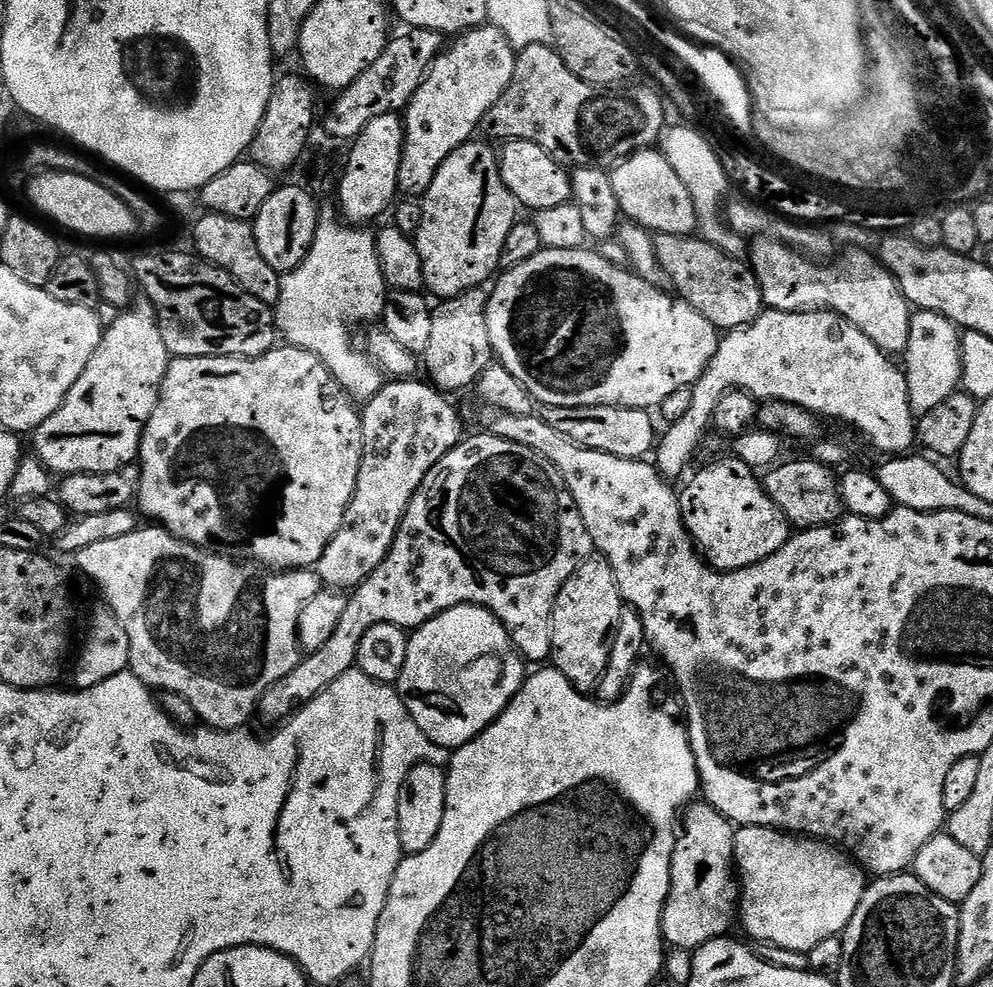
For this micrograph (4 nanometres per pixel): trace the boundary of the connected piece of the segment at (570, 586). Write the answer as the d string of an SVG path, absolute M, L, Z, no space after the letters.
M589 558L570 574L566 586L558 594L558 598L552 607L552 654L551 667L554 667L568 679L577 690L585 694L592 694L600 683L602 674L606 670L606 662L610 662L610 650L612 639L618 630L618 618L626 607L624 599L620 597L618 582L614 578L614 572L603 558Z

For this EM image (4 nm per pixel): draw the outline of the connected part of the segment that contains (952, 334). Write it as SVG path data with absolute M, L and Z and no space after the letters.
M917 311L910 322L910 338L906 350L902 354L902 371L906 378L908 397L913 413L917 417L926 415L934 406L946 402L950 394L960 388L960 338L961 333L955 324L933 312Z

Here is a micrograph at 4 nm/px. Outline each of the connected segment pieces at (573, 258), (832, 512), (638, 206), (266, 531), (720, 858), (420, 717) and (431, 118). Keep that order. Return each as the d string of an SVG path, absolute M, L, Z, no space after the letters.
M585 246L558 250L557 248L541 247L540 252L534 254L534 258L526 258L526 262L507 269L503 273L504 277L501 275L495 281L496 289L491 289L486 310L486 326L490 330L490 342L495 359L502 366L506 366L506 370L510 370L510 374L514 374L514 378L518 378L518 382L522 382L522 386L526 386L533 401L540 406L546 404L559 408L618 406L619 408L656 410L663 400L670 399L675 392L680 392L683 388L684 391L691 389L696 379L706 370L706 366L710 366L720 345L721 333L710 322L706 322L706 318L702 318L702 314L698 314L698 310L691 308L685 300L667 292L654 290L654 286L650 286L650 282L642 282L642 278L638 278L628 268L611 265L600 256L599 251L592 249L591 252L590 248Z
M813 458L807 460L788 460L777 463L763 477L764 491L782 510L789 525L796 530L825 528L845 515L844 500L840 497L840 481L831 467L818 463Z
M659 150L635 152L611 169L610 175L614 182L614 194L618 194L620 211L631 223L647 228L653 234L665 232L691 236L697 231L696 207L690 198L690 190L686 190L674 166L666 162Z
M277 346L272 348L266 354L262 354L258 358L242 358L241 356L182 356L173 359L168 365L164 382L160 385L160 397L154 406L154 414L150 414L150 422L144 427L144 437L140 443L140 454L138 457L138 465L141 472L141 488L138 493L138 503L140 502L139 511L149 516L149 521L155 522L157 525L163 526L172 536L177 536L180 540L184 540L188 544L193 544L199 548L207 548L215 550L217 553L223 554L231 559L241 562L255 564L259 567L269 570L308 570L315 566L322 558L322 554L326 550L326 546L330 546L330 542L334 538L334 534L338 534L338 530L342 526L342 518L346 518L346 510L352 501L354 494L354 486L358 482L358 466L362 462L362 454L364 453L364 439L362 438L362 422L360 421L361 409L354 403L353 397L345 392L344 387L337 382L334 374L330 374L330 370L324 363L320 361L314 354L310 354L301 348L293 348L291 346Z
M707 802L693 803L683 813L682 831L672 855L672 885L660 923L665 945L695 950L729 935L728 927L738 916L735 862L736 828L732 821Z
M463 604L438 614L411 633L406 650L406 666L402 666L402 674L394 687L406 710L410 710L410 718L418 722L422 734L426 734L426 738L438 746L455 750L475 740L504 713L524 684L524 667L525 661L512 645L512 639L500 619L477 604Z
M494 26L475 28L461 34L440 53L440 57L430 66L422 86L418 86L414 98L410 98L408 107L402 113L404 149L402 166L398 166L398 193L401 197L414 201L423 198L430 190L430 182L434 182L434 174L438 174L438 166L442 166L442 162L446 162L446 158L450 158L454 150L469 143L475 137L472 135L477 135L490 106L494 106L494 102L502 98L506 86L510 86L514 78L517 55L517 49L512 47L508 35Z

